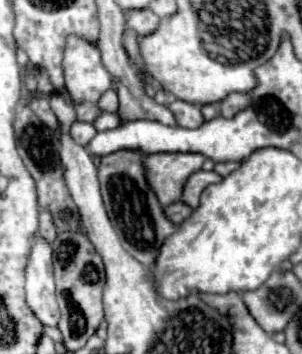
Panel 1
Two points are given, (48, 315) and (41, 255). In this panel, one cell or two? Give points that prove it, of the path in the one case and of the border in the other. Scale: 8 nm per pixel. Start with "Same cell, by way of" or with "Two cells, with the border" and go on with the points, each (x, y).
Same cell, by way of (37, 300)

